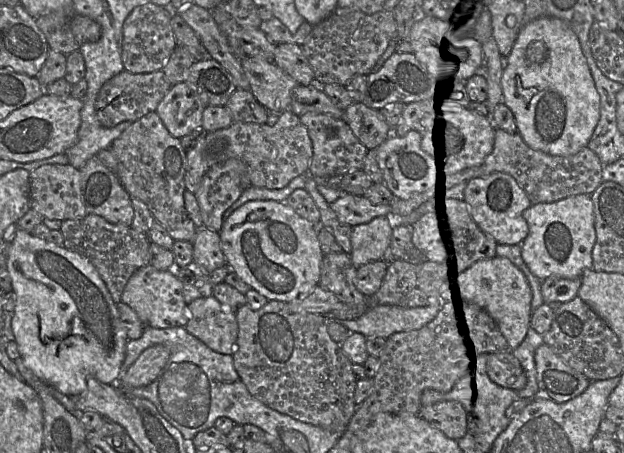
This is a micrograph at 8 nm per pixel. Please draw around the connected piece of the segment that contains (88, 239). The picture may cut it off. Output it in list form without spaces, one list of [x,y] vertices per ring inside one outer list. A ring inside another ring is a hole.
[[[87,214],[87,216],[81,219],[62,221],[60,232],[64,238],[63,247],[69,251],[80,254],[93,264],[106,284],[115,303],[121,302],[123,290],[130,277],[138,269],[149,265],[149,246],[151,242],[147,234],[138,232],[131,226],[113,224],[98,215]]]

